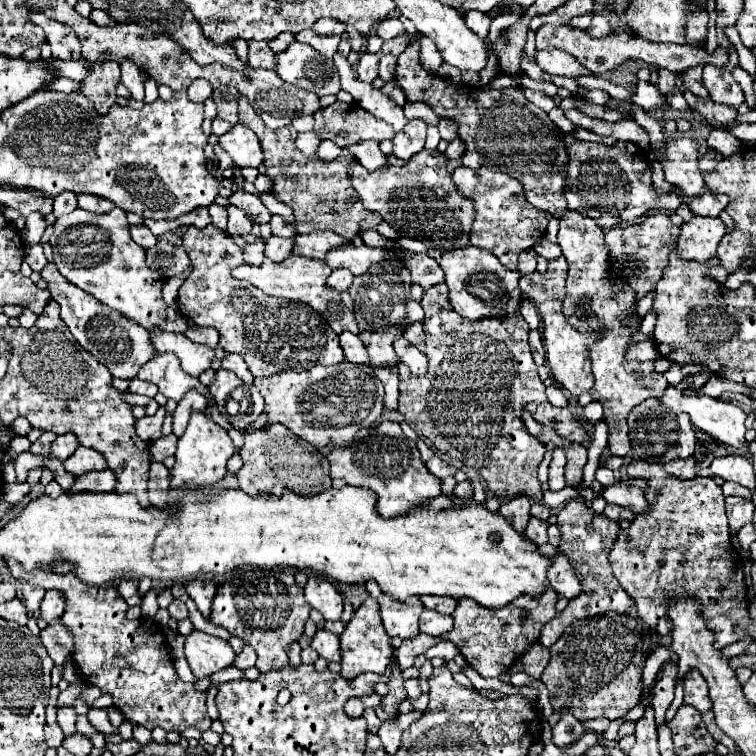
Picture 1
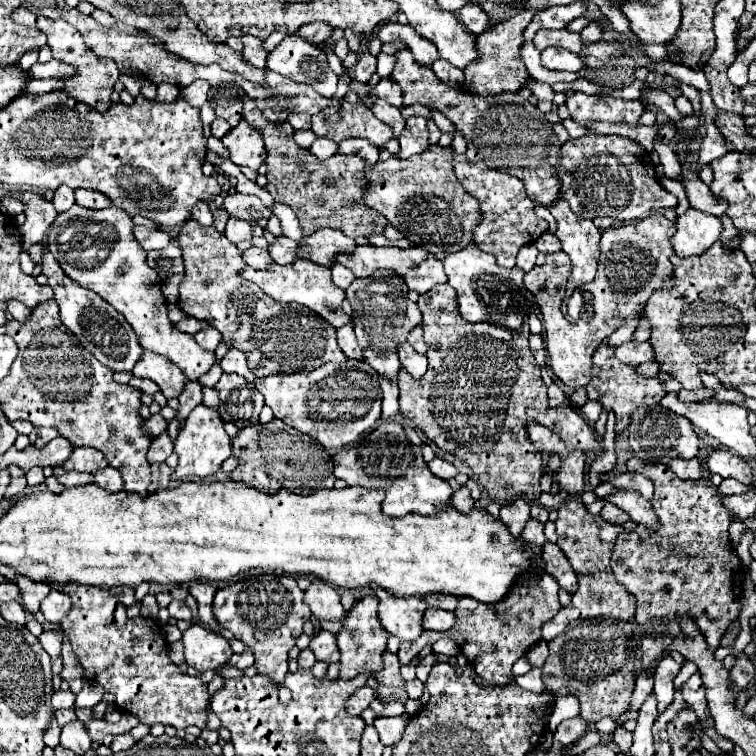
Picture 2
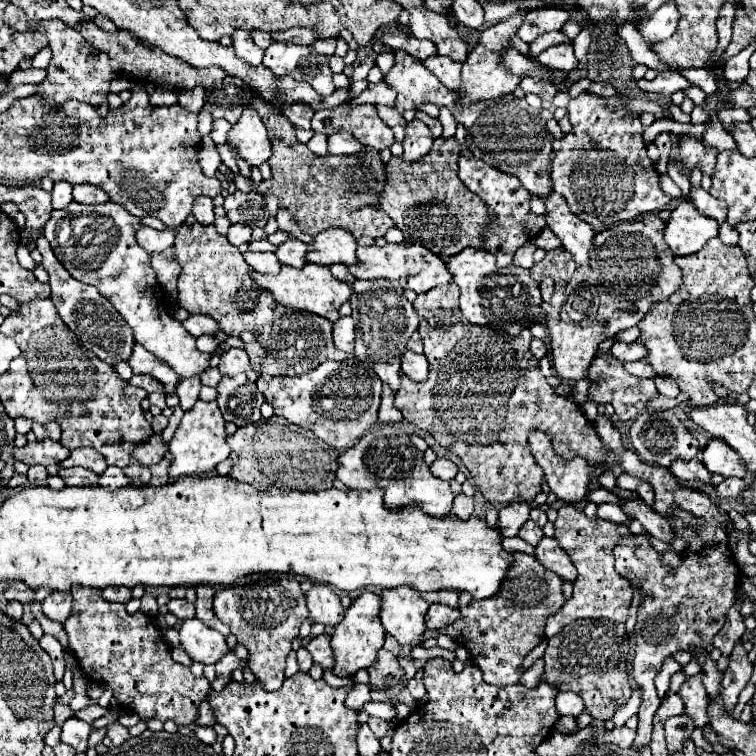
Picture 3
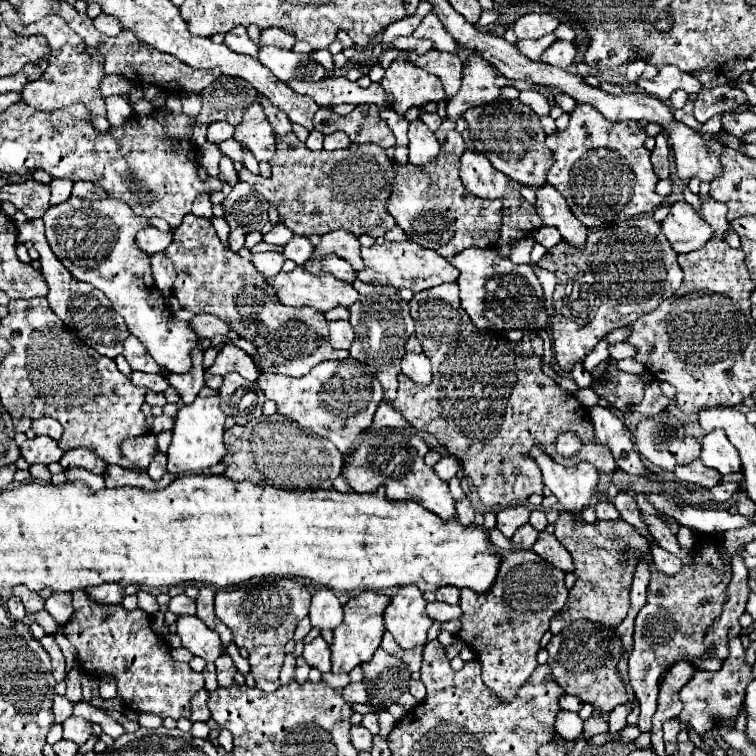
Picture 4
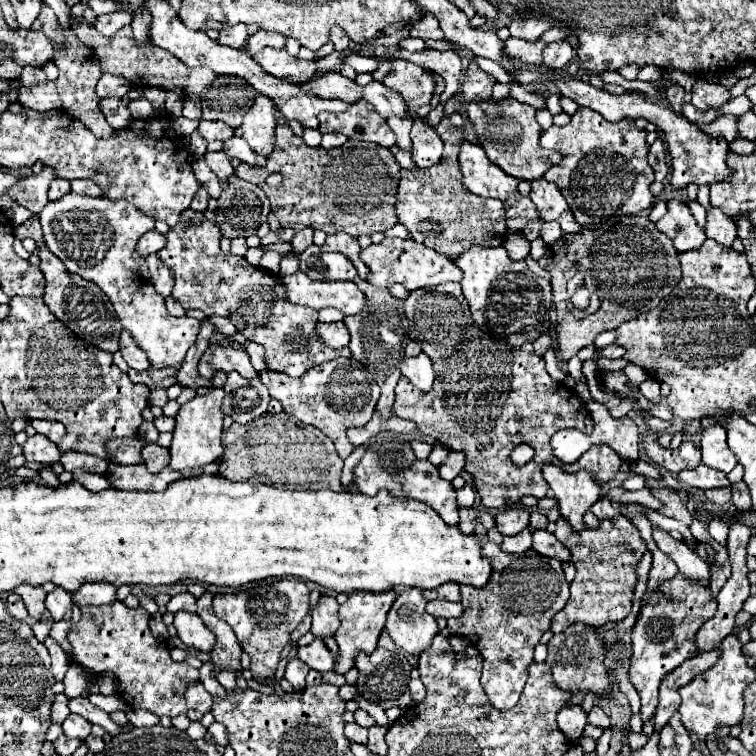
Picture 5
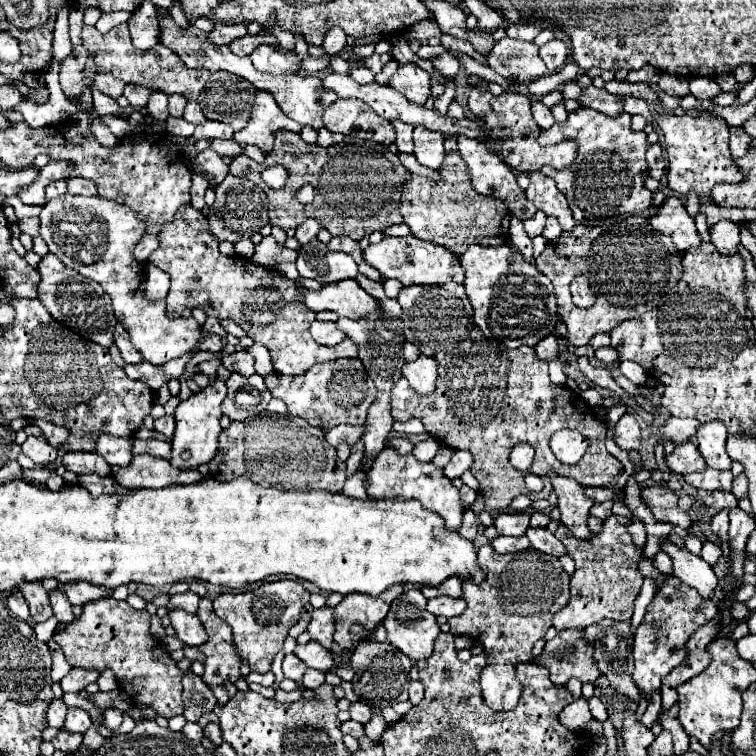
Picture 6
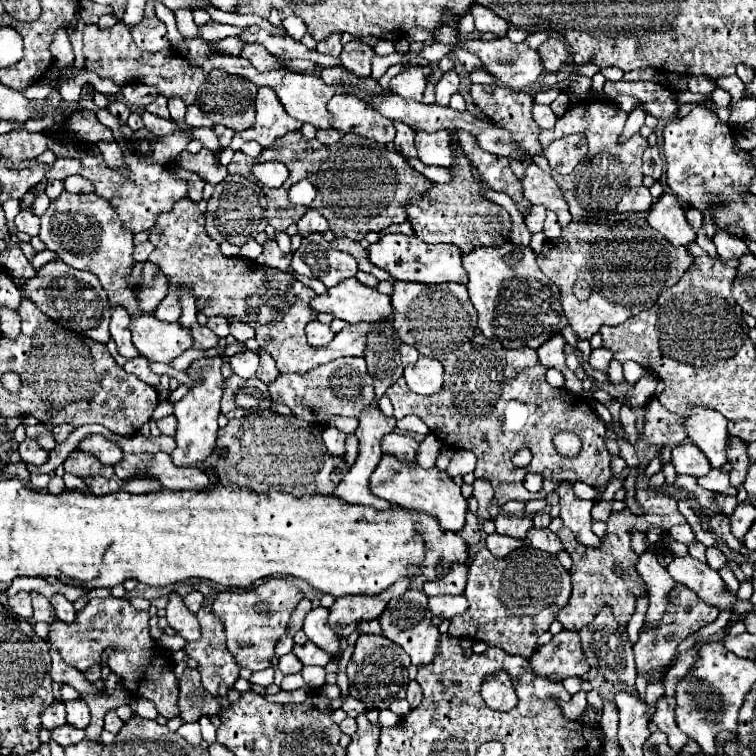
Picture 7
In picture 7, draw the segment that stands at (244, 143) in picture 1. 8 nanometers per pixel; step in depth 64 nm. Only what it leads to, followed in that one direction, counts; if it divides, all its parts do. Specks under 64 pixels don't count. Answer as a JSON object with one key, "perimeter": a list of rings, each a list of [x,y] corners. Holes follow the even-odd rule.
{"perimeter":[[[268,86],[258,88],[254,106],[256,106],[256,122],[252,128],[234,134],[229,146],[234,152],[240,150],[246,140],[254,140],[262,148],[272,148],[276,138],[284,136],[290,130],[300,130],[302,126],[298,120],[288,116],[276,92],[272,92],[272,88]]]}

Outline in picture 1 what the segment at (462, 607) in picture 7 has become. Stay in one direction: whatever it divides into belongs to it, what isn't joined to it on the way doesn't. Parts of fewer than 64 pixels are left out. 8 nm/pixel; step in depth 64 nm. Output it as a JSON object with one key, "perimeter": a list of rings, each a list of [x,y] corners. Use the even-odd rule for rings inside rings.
{"perimeter":[[[424,610],[420,614],[420,632],[428,636],[442,636],[448,630],[452,630],[452,616],[434,612],[434,610]]]}

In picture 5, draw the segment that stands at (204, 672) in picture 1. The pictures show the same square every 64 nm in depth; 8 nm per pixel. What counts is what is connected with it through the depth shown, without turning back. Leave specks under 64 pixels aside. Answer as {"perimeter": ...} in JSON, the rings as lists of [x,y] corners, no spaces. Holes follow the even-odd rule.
{"perimeter":[[[176,612],[174,626],[178,630],[178,638],[184,642],[188,648],[196,648],[200,652],[210,654],[216,642],[216,636],[202,624],[202,620],[196,614],[188,612]]]}

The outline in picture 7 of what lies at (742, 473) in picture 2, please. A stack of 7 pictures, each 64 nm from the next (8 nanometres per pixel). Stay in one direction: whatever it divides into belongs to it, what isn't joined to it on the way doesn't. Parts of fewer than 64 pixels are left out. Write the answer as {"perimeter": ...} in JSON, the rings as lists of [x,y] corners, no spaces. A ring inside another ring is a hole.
{"perimeter":[[[694,406],[692,414],[686,418],[688,438],[706,454],[712,468],[722,468],[726,458],[726,440],[728,428],[720,412],[710,408]]]}

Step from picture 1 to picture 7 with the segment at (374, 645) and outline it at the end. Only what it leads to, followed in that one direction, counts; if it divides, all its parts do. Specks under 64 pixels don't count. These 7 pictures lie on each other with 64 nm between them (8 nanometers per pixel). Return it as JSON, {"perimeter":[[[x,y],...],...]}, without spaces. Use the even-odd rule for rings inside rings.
{"perimeter":[[[402,578],[378,596],[344,596],[344,598],[336,598],[334,606],[330,608],[330,624],[336,632],[336,636],[342,638],[340,630],[344,626],[352,624],[352,622],[378,620],[382,616],[386,604],[388,604],[388,600],[404,594],[408,590],[408,584],[410,584],[410,578]]]}

